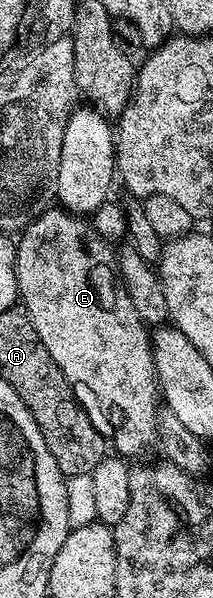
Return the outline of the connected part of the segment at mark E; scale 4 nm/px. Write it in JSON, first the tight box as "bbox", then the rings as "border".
{"bbox":[16,208,162,460],"border":[[[63,208],[47,210],[45,209],[43,212],[37,214],[24,227],[16,242],[16,279],[18,280],[18,288],[20,289],[18,295],[19,301],[22,303],[24,313],[28,315],[30,324],[34,324],[34,332],[38,332],[38,340],[42,340],[42,348],[46,348],[46,352],[50,352],[50,358],[54,360],[54,364],[58,364],[58,368],[64,373],[68,383],[74,388],[80,389],[81,386],[82,389],[89,390],[100,401],[101,408],[108,410],[108,422],[110,425],[116,426],[117,430],[115,453],[123,456],[125,459],[132,460],[135,454],[140,454],[143,450],[150,449],[151,446],[153,449],[154,443],[158,438],[156,416],[158,407],[162,402],[162,395],[156,380],[149,327],[145,325],[145,322],[139,318],[138,312],[134,310],[134,305],[131,304],[127,289],[123,282],[121,282],[121,275],[118,273],[116,267],[118,258],[115,253],[112,255],[113,247],[102,236],[98,236],[98,232],[93,228],[91,221],[79,214],[69,213],[68,210]]]}

